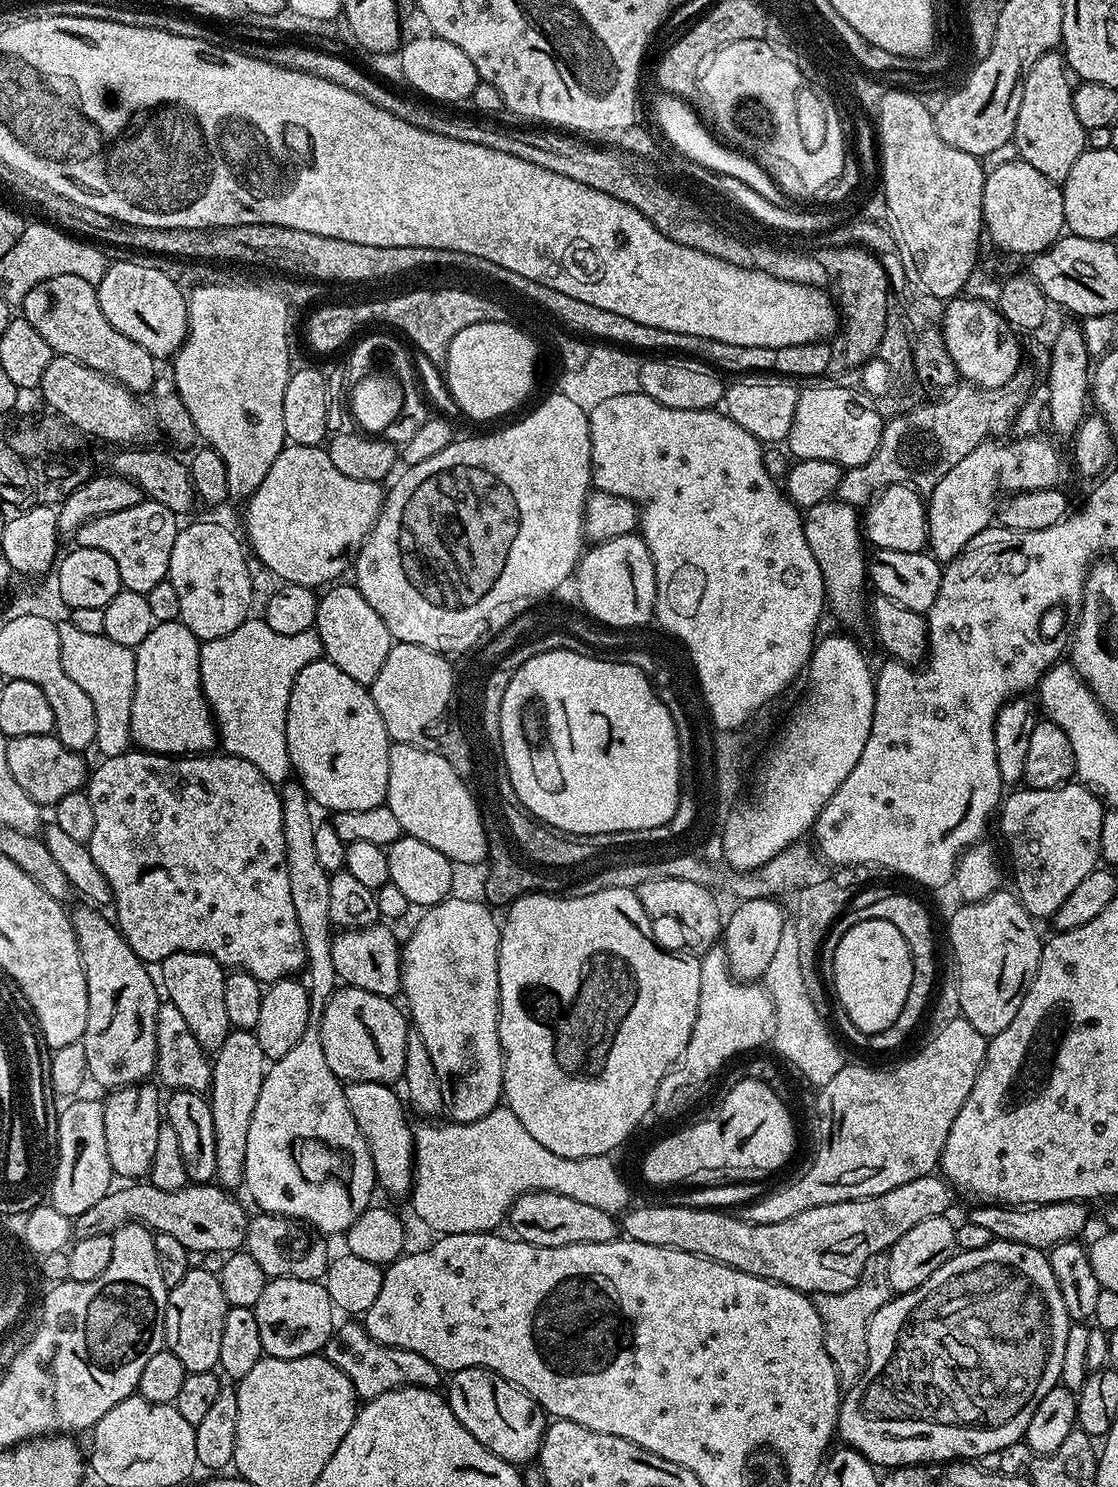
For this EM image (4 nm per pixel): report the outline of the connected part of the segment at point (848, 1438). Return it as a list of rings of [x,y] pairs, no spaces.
[[[992,1239],[986,1246],[982,1246],[982,1250],[966,1250],[965,1252],[957,1251],[956,1255],[948,1259],[942,1266],[938,1266],[938,1270],[934,1270],[934,1274],[930,1274],[930,1278],[926,1278],[926,1282],[922,1282],[922,1286],[918,1286],[912,1292],[905,1292],[897,1295],[889,1300],[886,1306],[882,1306],[879,1313],[881,1328],[869,1331],[868,1346],[873,1353],[889,1352],[890,1355],[885,1358],[881,1364],[876,1362],[869,1363],[868,1369],[864,1371],[862,1383],[864,1383],[864,1392],[852,1392],[843,1397],[840,1402],[840,1413],[838,1414],[838,1422],[836,1430],[841,1440],[847,1447],[853,1448],[856,1452],[867,1458],[873,1466],[880,1470],[891,1470],[893,1468],[905,1468],[907,1464],[939,1464],[941,1462],[972,1462],[977,1458],[975,1456],[988,1456],[1003,1452],[1006,1446],[1021,1443],[1024,1439],[1024,1431],[1030,1426],[1030,1418],[1034,1418],[1034,1410],[1038,1410],[1038,1402],[1042,1402],[1042,1398],[1046,1398],[1046,1394],[1050,1394],[1050,1390],[1060,1384],[1060,1375],[1062,1374],[1062,1357],[1066,1354],[1066,1334],[1070,1334],[1073,1326],[1073,1319],[1066,1310],[1066,1302],[1062,1298],[1062,1290],[1058,1286],[1058,1278],[1054,1278],[1054,1270],[1050,1266],[1047,1255],[1041,1249],[1034,1246],[1028,1246],[1022,1242],[1006,1242],[1005,1240]]]

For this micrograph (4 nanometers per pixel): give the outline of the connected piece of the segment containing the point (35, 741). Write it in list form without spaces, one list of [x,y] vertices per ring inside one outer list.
[[[55,734],[46,736],[13,736],[6,746],[6,763],[14,782],[41,806],[54,806],[66,794],[74,794],[85,787],[90,775],[90,764],[81,753],[62,746]]]

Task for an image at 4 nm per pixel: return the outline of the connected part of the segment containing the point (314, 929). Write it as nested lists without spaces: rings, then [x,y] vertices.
[[[298,782],[285,783],[280,790],[281,801],[283,804],[283,838],[286,841],[286,862],[287,874],[289,875],[290,894],[293,899],[295,917],[298,919],[299,930],[302,933],[303,945],[306,948],[307,958],[305,960],[306,982],[309,986],[308,995],[308,1018],[306,1030],[302,1034],[302,1038],[298,1042],[298,1046],[294,1046],[294,1050],[288,1051],[284,1057],[275,1061],[264,1074],[262,1082],[262,1094],[258,1094],[258,1103],[254,1106],[254,1118],[250,1118],[250,1134],[246,1137],[246,1158],[244,1159],[244,1183],[243,1187],[248,1188],[248,1192],[252,1195],[252,1200],[257,1204],[257,1209],[260,1212],[273,1212],[279,1216],[290,1216],[293,1220],[303,1222],[307,1227],[315,1230],[320,1234],[329,1234],[328,1232],[347,1233],[348,1227],[354,1223],[365,1210],[373,1203],[372,1191],[377,1191],[376,1171],[374,1170],[374,1162],[370,1158],[370,1150],[366,1138],[362,1134],[362,1130],[358,1130],[358,1122],[354,1122],[354,1114],[350,1114],[350,1106],[346,1106],[346,1094],[344,1093],[344,1084],[334,1074],[334,1070],[330,1070],[330,1066],[326,1066],[326,1054],[322,1054],[321,1036],[321,1020],[322,1014],[325,1013],[326,1002],[332,996],[338,987],[338,977],[334,970],[334,962],[331,957],[332,937],[334,935],[333,923],[330,918],[330,874],[324,867],[319,865],[318,857],[314,847],[314,828],[316,825],[315,819],[312,820],[312,810],[307,792]]]

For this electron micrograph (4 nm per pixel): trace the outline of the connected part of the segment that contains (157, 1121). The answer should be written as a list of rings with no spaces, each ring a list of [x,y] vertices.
[[[144,1082],[139,1086],[113,1088],[107,1093],[108,1100],[103,1101],[106,1150],[110,1154],[110,1166],[117,1177],[125,1176],[128,1182],[147,1177],[154,1162],[154,1149],[162,1123],[162,1096],[160,1100],[155,1087],[155,1083]]]

